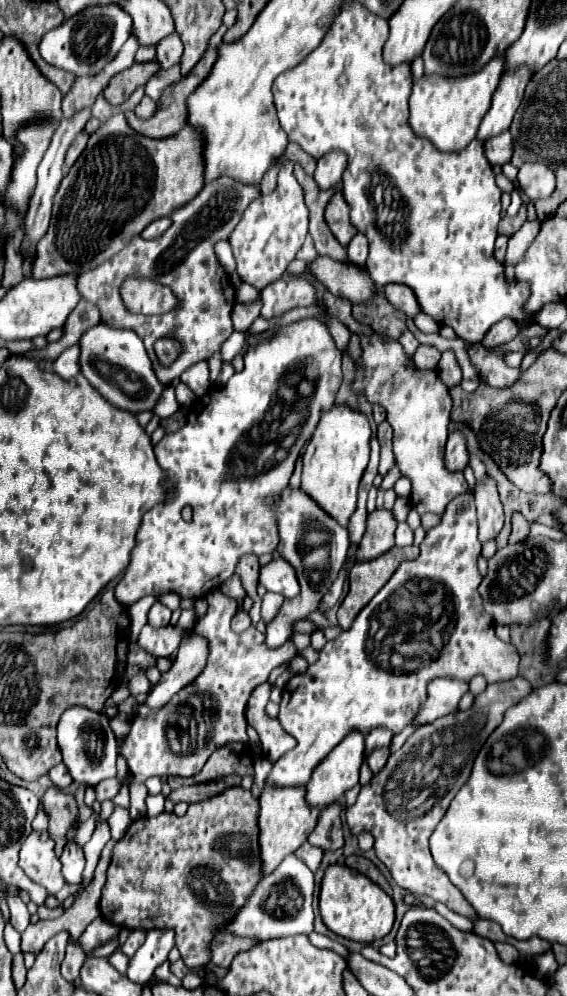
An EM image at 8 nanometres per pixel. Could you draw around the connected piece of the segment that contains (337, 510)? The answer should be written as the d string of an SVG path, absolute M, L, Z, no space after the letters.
M333 406L329 412L323 412L311 442L303 450L301 490L343 528L347 528L357 508L357 488L369 462L369 438L371 428L365 414L347 406Z

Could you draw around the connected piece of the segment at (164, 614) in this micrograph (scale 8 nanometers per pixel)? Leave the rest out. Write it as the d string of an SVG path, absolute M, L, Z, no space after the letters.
M153 604L151 610L149 610L149 626L153 628L159 628L159 626L165 626L169 624L169 618L171 618L171 610L165 608L163 604Z

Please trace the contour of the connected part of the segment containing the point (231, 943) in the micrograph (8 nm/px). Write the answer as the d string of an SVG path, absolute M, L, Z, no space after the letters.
M221 932L221 936L213 940L213 960L211 962L223 968L229 968L229 964L239 952L251 950L255 944L259 944L259 940L255 938L239 938L239 936L233 936L231 932Z

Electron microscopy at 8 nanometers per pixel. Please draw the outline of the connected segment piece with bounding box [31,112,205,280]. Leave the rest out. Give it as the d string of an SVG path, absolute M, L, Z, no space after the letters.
M119 112L115 116L111 116L105 124L101 124L101 128L97 132L93 132L89 136L89 142L87 142L87 148L83 150L83 154L79 156L79 160L71 166L71 170L67 172L67 176L63 178L57 194L53 196L53 216L51 216L51 224L45 232L45 236L37 242L37 258L33 262L33 278L39 280L39 278L53 278L53 276L61 276L61 274L69 274L69 272L85 272L89 268L95 268L97 264L101 264L103 260L109 260L113 254L117 254L133 236L139 236L143 232L143 228L147 228L153 220L161 218L161 216L171 216L173 210L185 206L189 200L193 200L193 196L199 194L199 190L203 188L203 136L197 128L193 126L185 126L179 134L175 136L169 136L169 138L163 138L163 140L153 140L153 138L145 138L141 136L139 132L135 132L127 120L125 120L125 114Z

